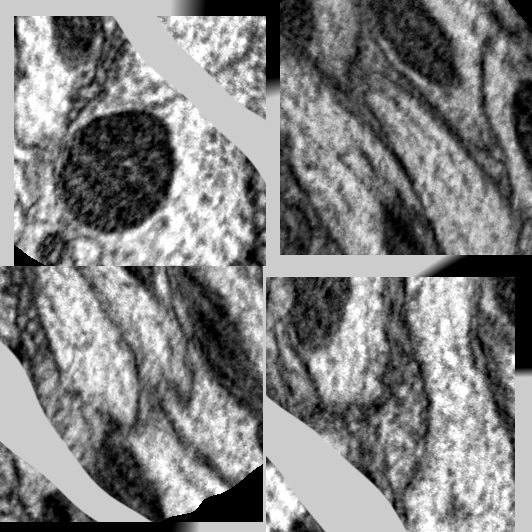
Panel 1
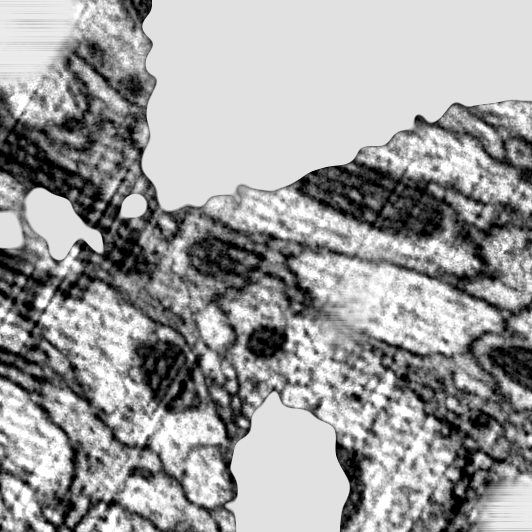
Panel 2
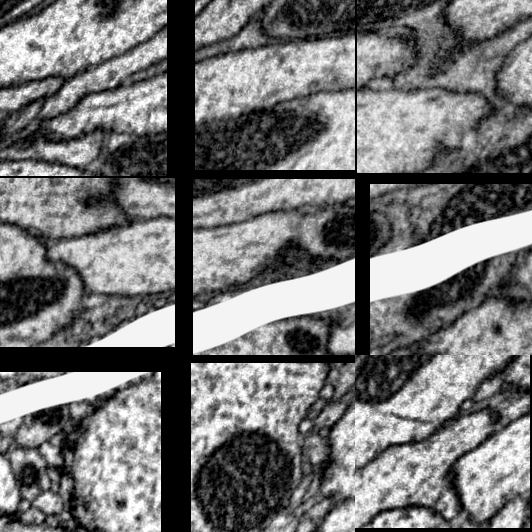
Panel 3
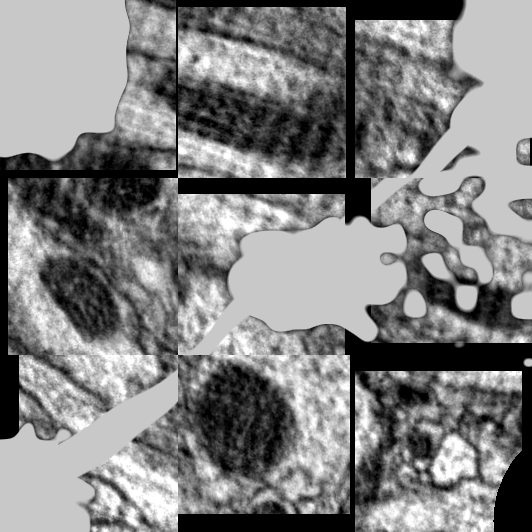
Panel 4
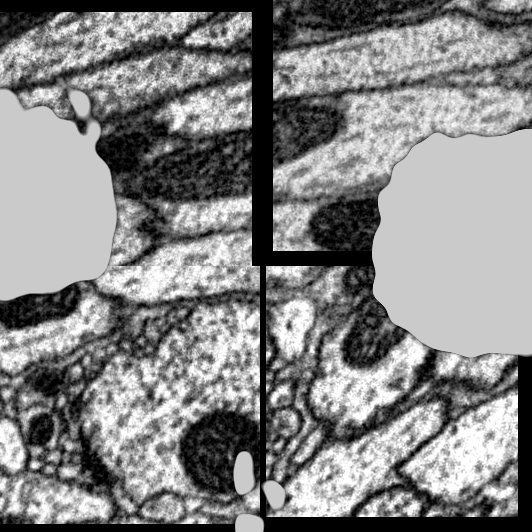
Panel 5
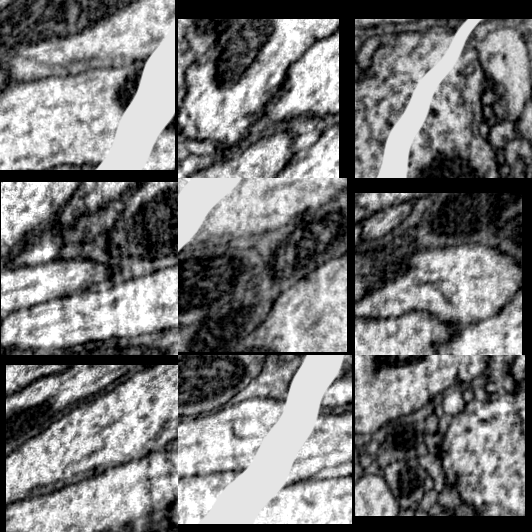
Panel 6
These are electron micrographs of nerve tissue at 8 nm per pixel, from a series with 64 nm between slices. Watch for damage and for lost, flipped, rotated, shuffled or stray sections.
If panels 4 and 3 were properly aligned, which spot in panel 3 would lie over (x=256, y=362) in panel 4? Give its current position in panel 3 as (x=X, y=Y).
(x=232, y=429)

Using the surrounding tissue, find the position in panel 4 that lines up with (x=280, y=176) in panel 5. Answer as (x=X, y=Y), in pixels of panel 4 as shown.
(x=183, y=143)

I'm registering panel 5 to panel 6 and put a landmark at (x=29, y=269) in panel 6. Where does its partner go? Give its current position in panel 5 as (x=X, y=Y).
(x=209, y=48)

